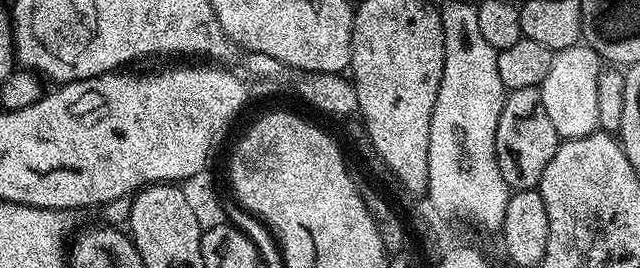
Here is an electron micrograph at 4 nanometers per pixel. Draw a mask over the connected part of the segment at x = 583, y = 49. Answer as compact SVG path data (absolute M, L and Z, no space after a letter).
M585 43L555 52L552 67L540 88L544 111L548 111L548 119L552 119L552 127L556 127L559 138L571 141L598 129L596 83L603 68L602 58Z

